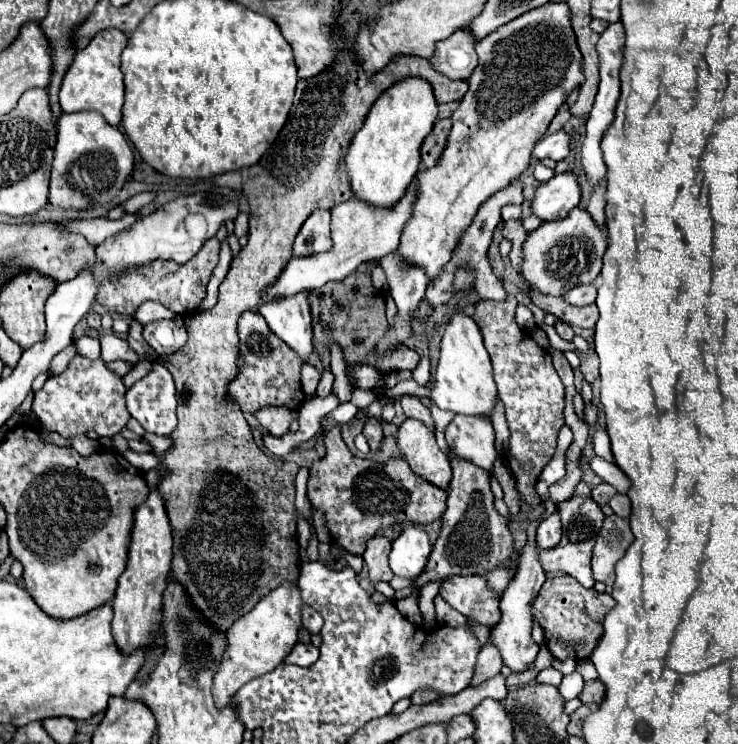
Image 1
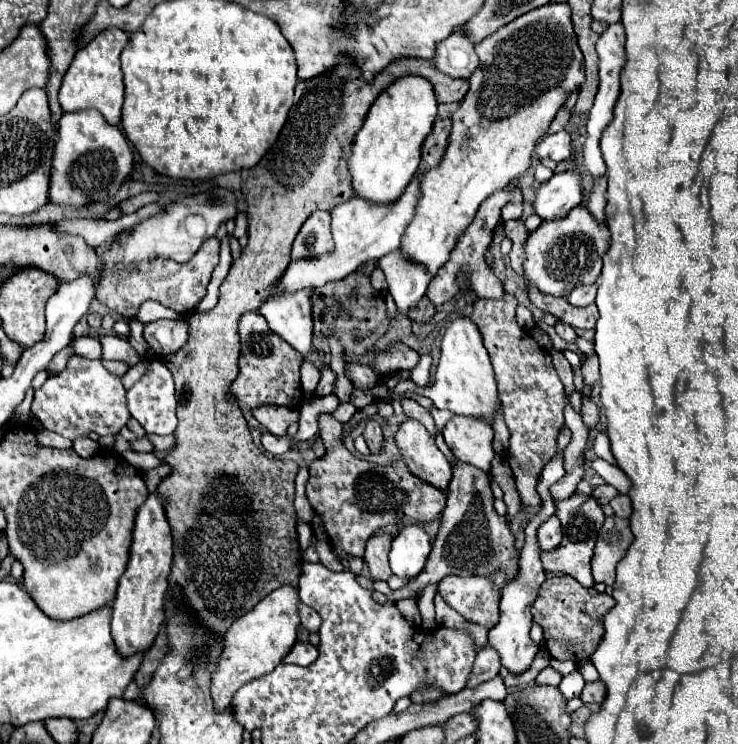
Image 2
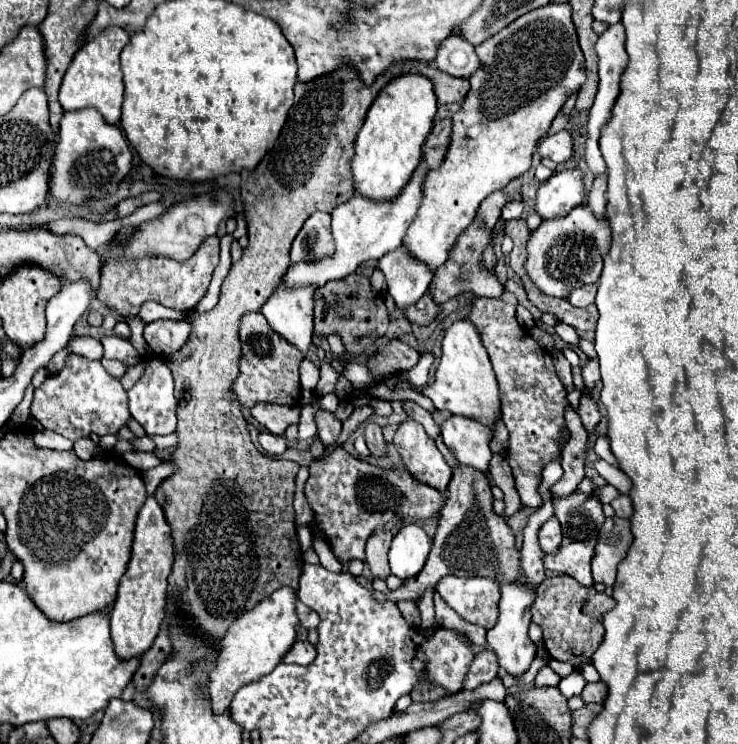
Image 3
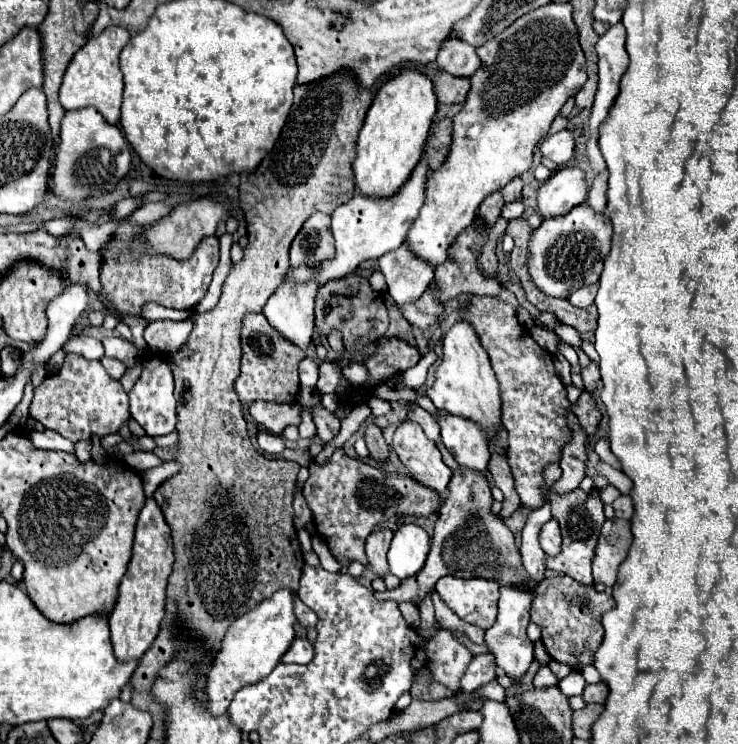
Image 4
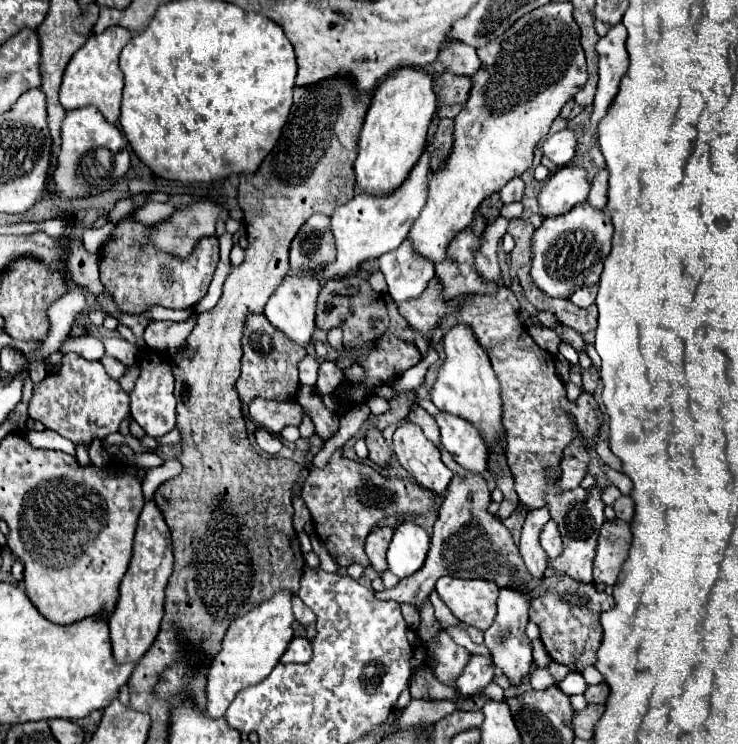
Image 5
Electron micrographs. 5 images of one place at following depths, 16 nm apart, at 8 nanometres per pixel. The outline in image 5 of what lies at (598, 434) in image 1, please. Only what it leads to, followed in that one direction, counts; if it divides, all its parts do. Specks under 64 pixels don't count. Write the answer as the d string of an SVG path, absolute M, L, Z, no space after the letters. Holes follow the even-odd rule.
M598 440L598 442L596 442L596 452L598 452L598 456L600 456L608 466L612 466L614 470L620 470L620 460L616 460L616 456L612 454L608 442Z

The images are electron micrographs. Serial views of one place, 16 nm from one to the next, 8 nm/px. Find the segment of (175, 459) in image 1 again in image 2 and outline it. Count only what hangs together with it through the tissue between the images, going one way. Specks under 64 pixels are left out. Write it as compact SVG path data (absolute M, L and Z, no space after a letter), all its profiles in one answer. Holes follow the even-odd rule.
M342 54L338 56L338 64L328 70L326 74L320 74L316 78L310 78L310 80L300 80L296 84L296 96L294 96L294 106L290 110L290 116L276 140L276 144L268 150L268 154L262 156L262 160L250 168L250 170L242 170L242 194L244 198L248 200L248 246L242 248L240 252L240 258L236 258L232 262L232 268L226 276L226 280L222 282L220 286L220 300L218 304L208 310L208 312L192 312L190 316L186 316L186 324L190 326L190 332L188 332L188 342L172 356L166 358L166 366L168 370L172 372L174 376L174 382L176 382L176 396L178 396L178 428L174 430L174 438L176 438L176 444L174 448L168 452L168 456L162 460L162 464L170 466L172 468L172 474L168 474L166 478L168 480L162 480L162 484L158 486L158 496L162 498L162 504L164 504L164 510L166 510L166 516L170 520L170 526L172 526L172 538L174 538L174 546L176 550L184 550L186 546L186 526L188 526L188 560L182 556L182 552L176 554L174 562L172 562L172 574L170 574L170 584L180 584L184 586L184 596L188 596L188 604L192 604L192 608L196 608L196 612L200 612L200 618L202 620L208 620L208 624L212 624L212 628L220 628L220 632L226 632L234 620L238 620L240 616L244 616L246 612L250 612L264 596L268 596L272 590L276 590L278 586L282 584L292 584L296 586L298 584L298 576L300 576L300 566L302 566L302 558L300 558L300 546L298 546L298 536L296 536L296 510L294 510L294 478L296 478L296 472L298 472L298 464L296 462L282 462L282 460L276 460L276 458L268 458L252 440L250 436L250 430L246 426L246 420L242 416L242 410L238 408L236 400L232 400L230 392L228 392L228 386L230 382L238 376L238 352L240 352L240 340L238 340L238 318L248 312L248 310L258 310L260 304L264 302L264 288L268 288L268 284L272 284L272 280L276 280L276 276L280 276L284 264L288 264L290 260L290 250L292 250L292 242L296 238L296 232L302 228L304 220L318 208L324 208L324 210L330 210L332 206L336 204L342 204L346 200L352 198L352 184L348 180L348 170L346 170L346 156L348 156L348 148L356 136L356 132L362 128L362 122L366 118L366 112L370 110L372 102L380 96L382 90L386 90L392 82L404 78L404 76L422 76L426 80L432 82L434 86L434 94L436 94L436 100L438 104L442 102L460 102L464 98L464 94L468 92L468 82L466 80L452 80L448 76L444 76L442 72L436 72L436 68L432 68L432 64L428 60L422 60L422 58L398 58L394 62L390 62L382 72L378 72L374 76L372 82L368 82L362 74L362 70L352 62L352 58L348 54Z

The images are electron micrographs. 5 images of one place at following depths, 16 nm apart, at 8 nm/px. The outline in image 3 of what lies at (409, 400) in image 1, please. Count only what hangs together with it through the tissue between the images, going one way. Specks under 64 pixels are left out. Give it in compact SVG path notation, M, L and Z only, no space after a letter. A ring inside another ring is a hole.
M404 400L404 402L402 402L402 406L404 406L404 410L406 410L408 418L412 418L412 420L420 422L420 424L426 428L428 436L438 438L440 428L436 426L436 422L434 422L434 418L432 418L432 414L430 414L428 410L424 410L420 404L416 404L416 402L412 402L412 400Z

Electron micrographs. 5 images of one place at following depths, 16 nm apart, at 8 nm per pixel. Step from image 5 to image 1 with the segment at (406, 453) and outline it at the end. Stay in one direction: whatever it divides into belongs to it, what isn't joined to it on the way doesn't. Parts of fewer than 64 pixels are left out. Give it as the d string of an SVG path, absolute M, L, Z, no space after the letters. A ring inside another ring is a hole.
M406 418L398 428L396 442L418 476L440 488L448 488L452 480L450 462L448 456L438 448L436 436L430 428L424 428L420 420Z

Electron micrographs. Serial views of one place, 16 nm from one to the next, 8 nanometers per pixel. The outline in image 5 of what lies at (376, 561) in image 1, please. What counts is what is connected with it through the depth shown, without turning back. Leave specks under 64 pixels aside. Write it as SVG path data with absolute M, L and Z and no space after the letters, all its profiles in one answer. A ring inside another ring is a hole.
M378 528L372 532L372 536L366 538L366 556L370 560L370 566L374 572L384 574L388 570L388 562L386 562L386 552L388 552L388 544L392 540L392 530L390 528Z

